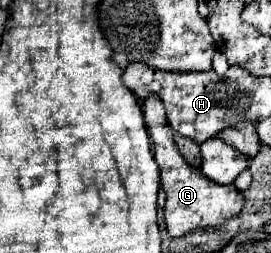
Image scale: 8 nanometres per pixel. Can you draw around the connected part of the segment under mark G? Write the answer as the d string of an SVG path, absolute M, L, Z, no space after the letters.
M149 94L149 98L143 98L143 114L145 114L149 136L153 140L153 156L161 170L161 188L167 194L165 224L169 236L183 236L195 228L205 228L205 226L213 226L213 228L223 226L223 222L229 216L237 214L243 208L241 192L233 184L223 186L223 184L209 182L195 166L185 162L185 158L179 154L173 142L173 130L165 118L165 108L163 102L157 98L157 94Z

